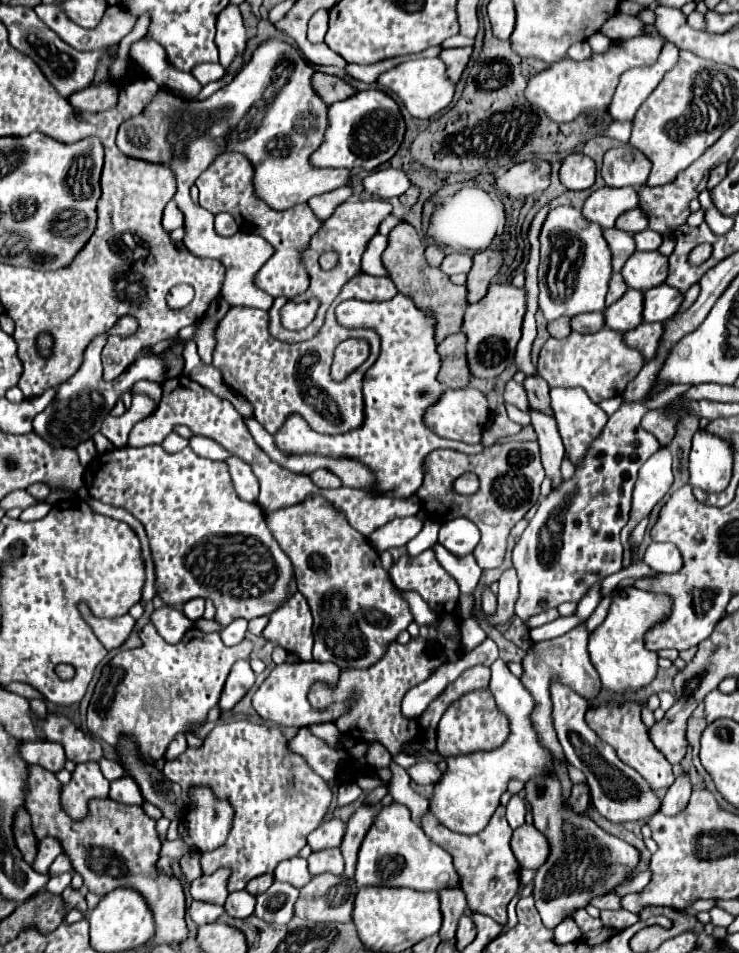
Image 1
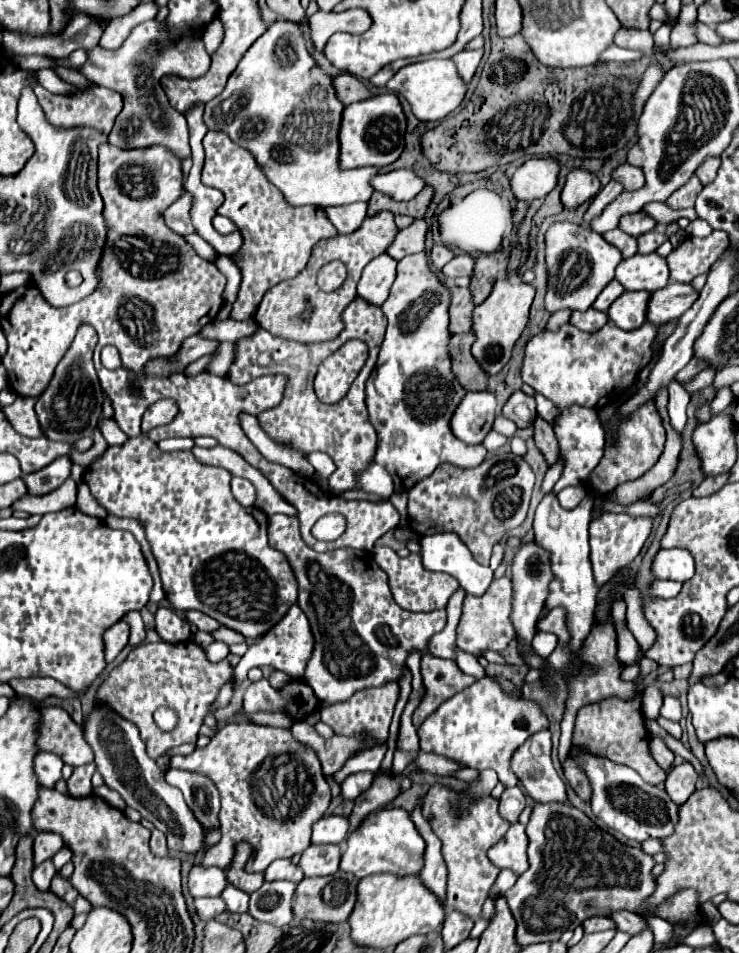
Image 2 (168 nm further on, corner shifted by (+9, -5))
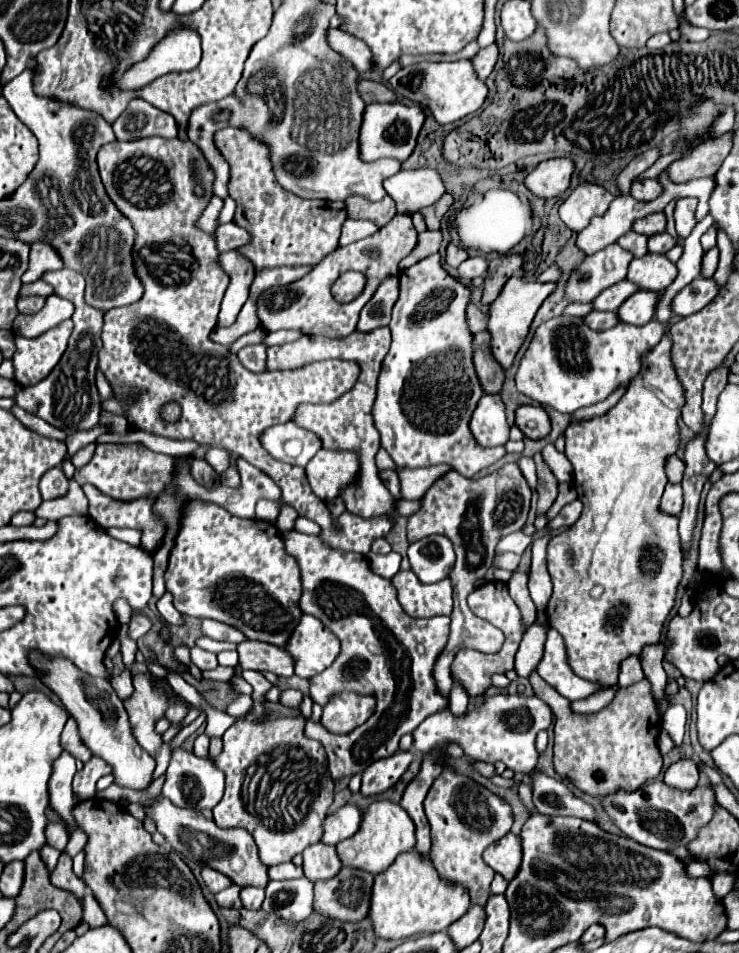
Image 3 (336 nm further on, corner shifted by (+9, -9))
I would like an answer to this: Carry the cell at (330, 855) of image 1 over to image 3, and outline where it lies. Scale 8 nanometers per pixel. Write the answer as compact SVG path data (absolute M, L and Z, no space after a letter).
M314 843L302 855L304 855L304 875L312 881L330 879L342 869L342 863L332 845Z

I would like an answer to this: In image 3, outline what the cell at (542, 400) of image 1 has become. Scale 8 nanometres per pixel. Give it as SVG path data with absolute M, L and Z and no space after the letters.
M536 455L534 463L538 467L538 515L546 515L558 495L558 483L548 465L542 461L542 455Z

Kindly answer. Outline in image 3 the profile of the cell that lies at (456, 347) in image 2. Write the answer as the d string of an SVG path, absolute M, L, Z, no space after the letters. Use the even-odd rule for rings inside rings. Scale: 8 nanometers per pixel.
M480 331L478 335L474 335L474 363L476 363L476 371L480 375L480 383L484 387L486 393L500 393L502 383L504 383L504 369L498 363L498 389L496 389L496 379L494 379L494 367L496 367L496 359L492 355L490 349L490 333L488 331ZM482 341L482 345L480 345Z

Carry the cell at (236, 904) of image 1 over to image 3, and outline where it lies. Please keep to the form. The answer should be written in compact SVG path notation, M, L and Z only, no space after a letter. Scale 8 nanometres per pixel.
M244 887L242 889L242 903L246 909L260 909L262 901L264 901L262 887Z

